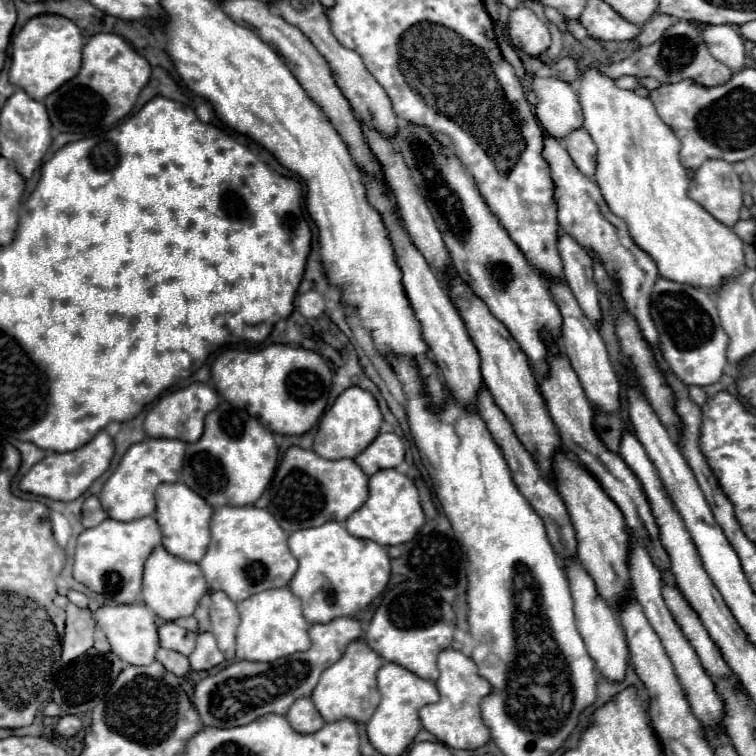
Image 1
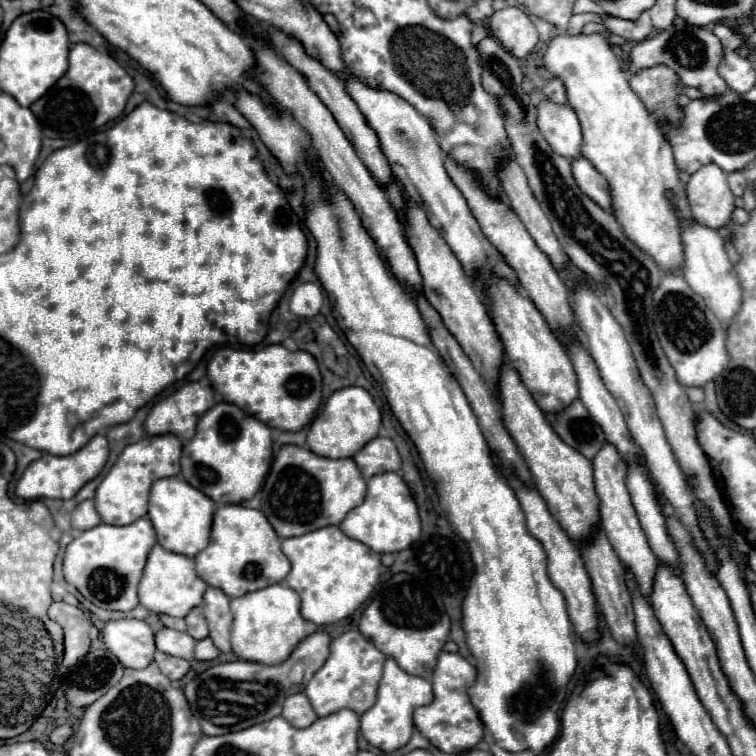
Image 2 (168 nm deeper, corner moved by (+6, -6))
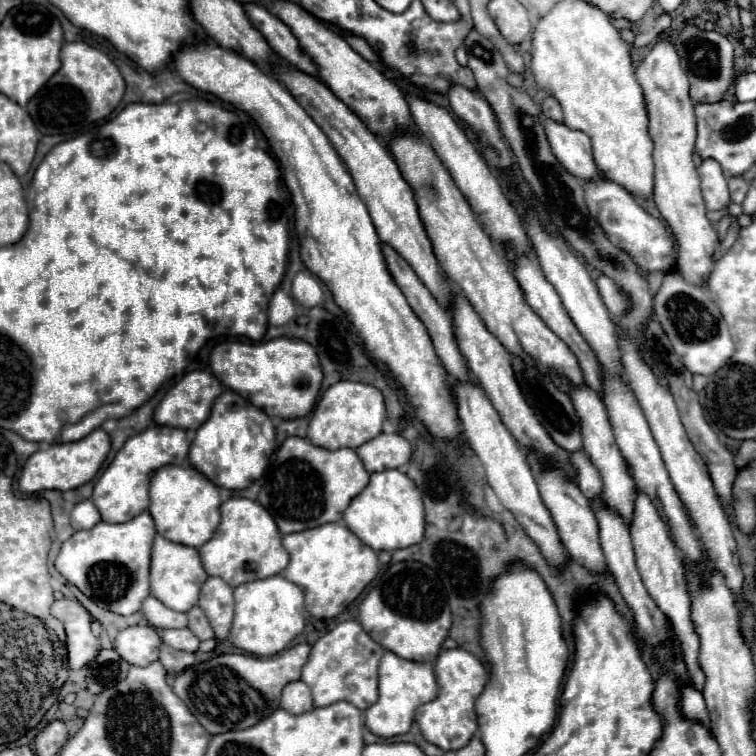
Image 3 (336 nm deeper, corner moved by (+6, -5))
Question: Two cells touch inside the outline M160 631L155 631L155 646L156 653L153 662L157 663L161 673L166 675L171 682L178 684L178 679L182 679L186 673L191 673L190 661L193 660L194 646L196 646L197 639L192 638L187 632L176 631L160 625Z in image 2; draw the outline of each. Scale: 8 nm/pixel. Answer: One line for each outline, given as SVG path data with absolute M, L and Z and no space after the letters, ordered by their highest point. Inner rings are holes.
M160 625L160 631L155 631L156 650L167 655L186 659L190 662L193 660L194 646L197 639L192 638L187 632L176 631Z
M156 650L153 662L157 663L161 673L166 675L175 684L178 684L178 679L182 679L186 673L191 673L192 671L191 664L186 659L167 655L158 650Z

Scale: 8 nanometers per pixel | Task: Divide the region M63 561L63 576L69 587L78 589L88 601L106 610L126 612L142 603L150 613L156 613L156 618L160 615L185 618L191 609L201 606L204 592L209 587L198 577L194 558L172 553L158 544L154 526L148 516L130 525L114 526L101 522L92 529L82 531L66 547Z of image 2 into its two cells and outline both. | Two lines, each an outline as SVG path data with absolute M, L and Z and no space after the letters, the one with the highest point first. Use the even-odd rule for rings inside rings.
M148 516L142 517L142 519L138 519L138 521L130 523L130 525L123 526L107 525L101 522L92 529L82 531L66 547L63 560L64 579L69 584L69 587L78 589L81 595L94 603L94 605L98 605L97 607L114 611L130 611L139 605L137 595L139 581L150 550L155 543L157 543L157 535Z
M157 542L148 555L137 595L139 603L142 603L150 613L156 613L154 616L156 618L160 615L185 618L191 609L201 606L204 592L208 587L206 582L198 577L194 558L186 557L185 554L172 553Z

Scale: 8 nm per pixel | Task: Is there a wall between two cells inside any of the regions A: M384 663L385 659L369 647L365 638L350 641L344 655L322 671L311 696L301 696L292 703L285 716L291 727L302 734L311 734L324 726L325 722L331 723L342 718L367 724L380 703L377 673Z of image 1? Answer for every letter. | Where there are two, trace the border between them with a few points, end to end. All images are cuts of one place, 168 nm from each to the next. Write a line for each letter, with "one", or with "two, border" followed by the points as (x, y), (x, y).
A: two, border (311, 696), (315, 708), (325, 721)

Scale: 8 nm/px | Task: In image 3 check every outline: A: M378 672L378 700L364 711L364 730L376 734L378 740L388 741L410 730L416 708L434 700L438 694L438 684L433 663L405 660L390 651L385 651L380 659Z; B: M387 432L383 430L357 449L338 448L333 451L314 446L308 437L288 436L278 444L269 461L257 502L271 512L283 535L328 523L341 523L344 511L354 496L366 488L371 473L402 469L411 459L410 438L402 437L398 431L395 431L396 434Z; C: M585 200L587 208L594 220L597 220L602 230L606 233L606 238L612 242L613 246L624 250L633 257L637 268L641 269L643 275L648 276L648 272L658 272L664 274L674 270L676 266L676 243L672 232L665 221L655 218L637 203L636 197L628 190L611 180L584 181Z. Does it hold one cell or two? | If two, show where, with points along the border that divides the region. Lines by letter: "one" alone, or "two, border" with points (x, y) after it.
A: one
B: two, border (356, 449), (355, 452), (358, 458), (370, 473)
C: one

